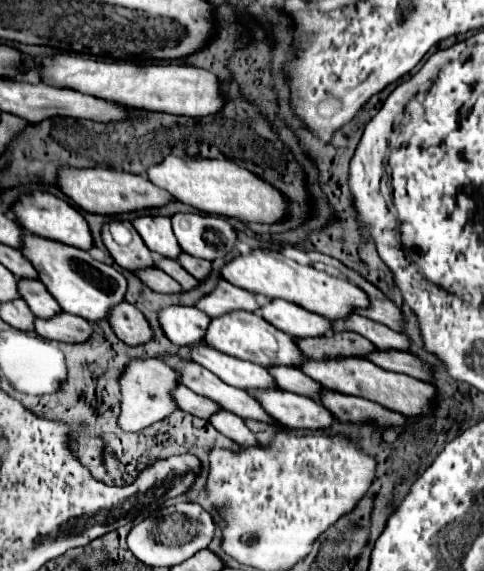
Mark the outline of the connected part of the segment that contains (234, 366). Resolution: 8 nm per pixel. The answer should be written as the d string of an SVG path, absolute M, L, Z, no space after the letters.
M205 344L191 346L191 352L193 352L193 360L197 364L205 366L207 370L211 370L215 376L219 376L223 382L227 382L231 386L237 386L241 390L277 388L277 384L273 384L273 378L267 372L267 368L263 368L259 364L227 356Z

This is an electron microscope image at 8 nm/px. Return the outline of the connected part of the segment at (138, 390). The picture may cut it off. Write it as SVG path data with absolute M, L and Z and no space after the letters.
M131 360L119 380L121 386L121 416L119 426L127 432L139 432L177 410L177 402L171 396L171 390L177 388L177 372L161 360Z

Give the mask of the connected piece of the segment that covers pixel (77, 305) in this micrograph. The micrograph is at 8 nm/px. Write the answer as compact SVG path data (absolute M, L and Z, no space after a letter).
M25 234L23 254L37 268L39 278L47 286L47 290L55 296L61 308L69 314L81 316L89 322L107 320L109 308L125 300L125 288L127 288L125 276L119 274L113 266L101 264L99 260L91 258L91 254L85 250L79 250L79 248L73 248L55 240L47 240L35 234Z

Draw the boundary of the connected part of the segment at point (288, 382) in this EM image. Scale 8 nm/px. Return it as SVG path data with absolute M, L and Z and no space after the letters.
M273 366L273 368L269 368L269 372L273 374L273 378L277 380L281 390L289 390L293 394L301 394L301 396L309 396L309 398L317 398L317 400L323 392L323 386L319 382L313 382L313 378L305 376L299 368Z

